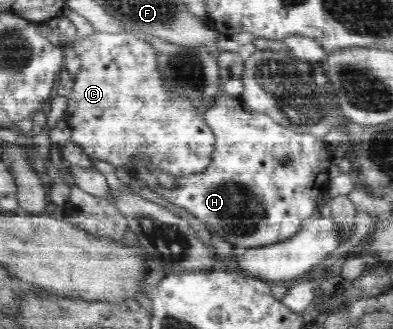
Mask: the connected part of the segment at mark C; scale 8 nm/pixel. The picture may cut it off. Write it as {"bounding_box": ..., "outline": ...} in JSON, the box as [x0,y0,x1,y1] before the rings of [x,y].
{"bounding_box":[64,32,215,177],"outline":[[[92,32],[88,38],[65,42],[80,57],[82,68],[74,78],[72,92],[64,120],[71,130],[72,142],[82,147],[91,158],[104,160],[115,168],[130,167],[129,160],[139,160],[147,171],[145,160],[175,177],[204,172],[212,160],[215,136],[204,122],[203,109],[192,106],[192,101],[170,94],[164,87],[158,61],[151,44],[133,34],[104,34]]]}

